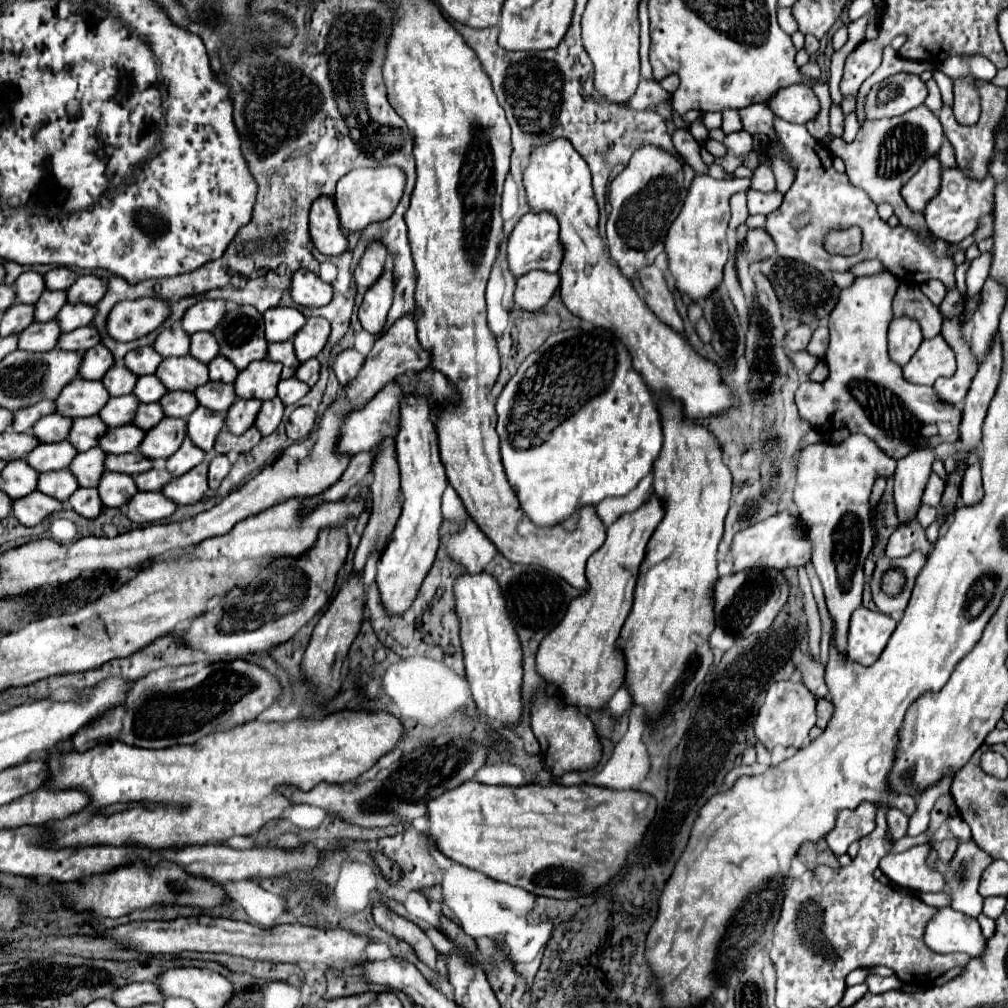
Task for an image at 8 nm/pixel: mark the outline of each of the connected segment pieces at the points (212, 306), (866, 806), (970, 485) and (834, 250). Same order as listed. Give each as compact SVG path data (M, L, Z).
M201 300L187 308L187 312L181 318L181 328L187 334L195 334L201 330L213 330L225 314L225 302L223 300Z
M863 802L855 810L841 810L837 814L835 828L827 834L827 844L835 852L835 856L845 854L851 842L863 838L875 828L877 806L879 804Z
M979 458L973 460L973 464L969 464L969 468L965 470L963 482L961 482L961 502L963 504L975 504L983 498L983 486L981 486L981 464Z
M857 226L845 230L831 230L831 234L825 236L825 250L829 250L829 254L853 256L861 250L861 243L862 232Z

